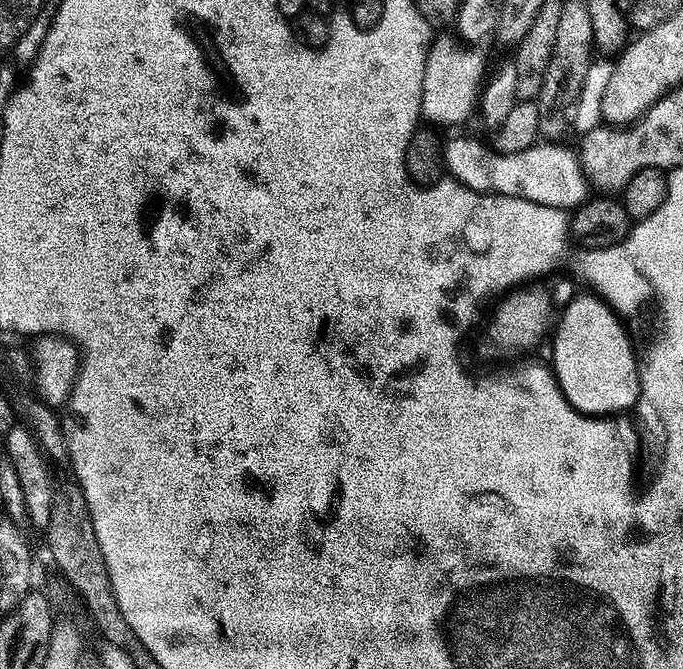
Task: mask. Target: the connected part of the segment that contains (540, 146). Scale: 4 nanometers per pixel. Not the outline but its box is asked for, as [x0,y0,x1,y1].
[442,136,590,210]

